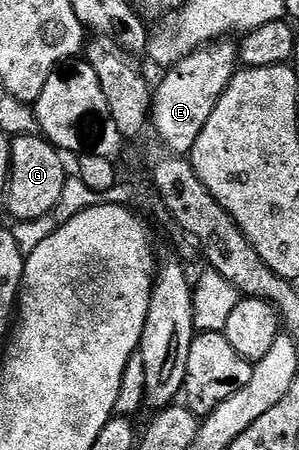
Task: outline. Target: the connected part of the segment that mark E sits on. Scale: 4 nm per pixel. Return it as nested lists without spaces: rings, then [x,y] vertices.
[[[221,39],[210,41],[200,46],[190,55],[167,70],[168,73],[155,86],[152,94],[151,120],[156,125],[156,133],[172,155],[191,154],[194,143],[198,143],[198,135],[202,135],[202,127],[206,127],[206,119],[222,99],[232,76],[238,71],[238,45],[235,40]]]

